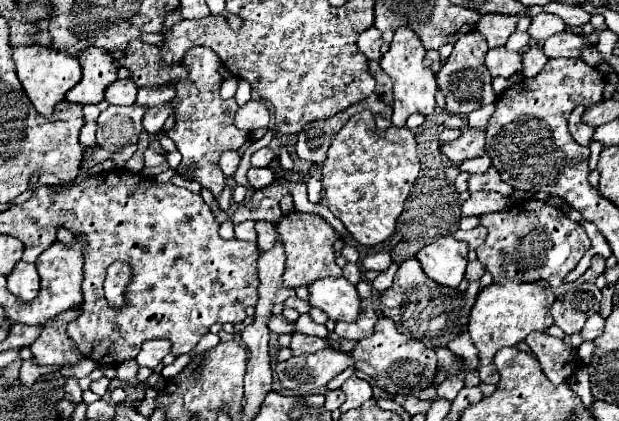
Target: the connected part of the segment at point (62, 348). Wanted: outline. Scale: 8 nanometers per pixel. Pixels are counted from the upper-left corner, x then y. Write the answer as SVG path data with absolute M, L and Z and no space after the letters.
M70 310L54 316L42 326L40 336L30 346L32 364L58 366L60 370L64 370L64 368L76 366L82 360L80 350L76 348L76 344L72 344L72 338L68 338L68 332L66 332L68 322L72 322L78 314L80 310Z

